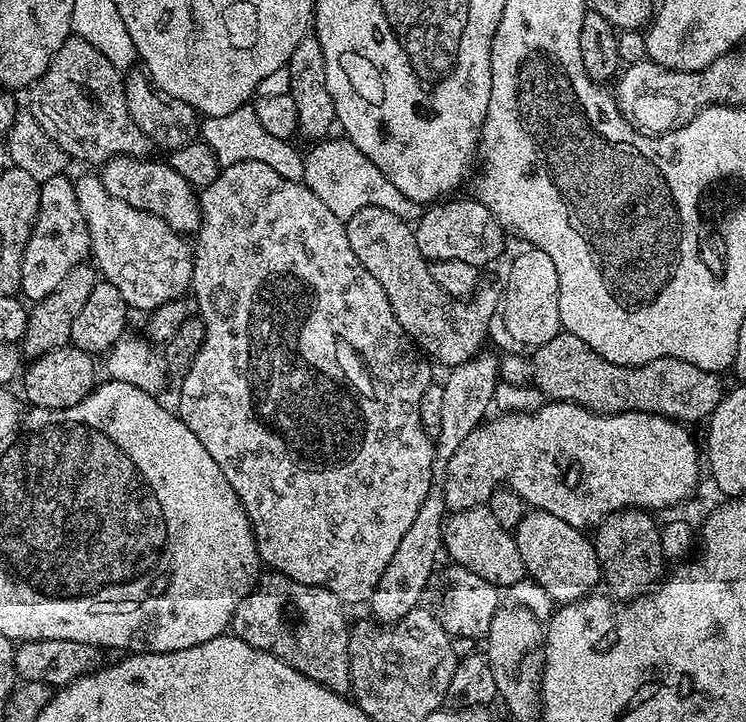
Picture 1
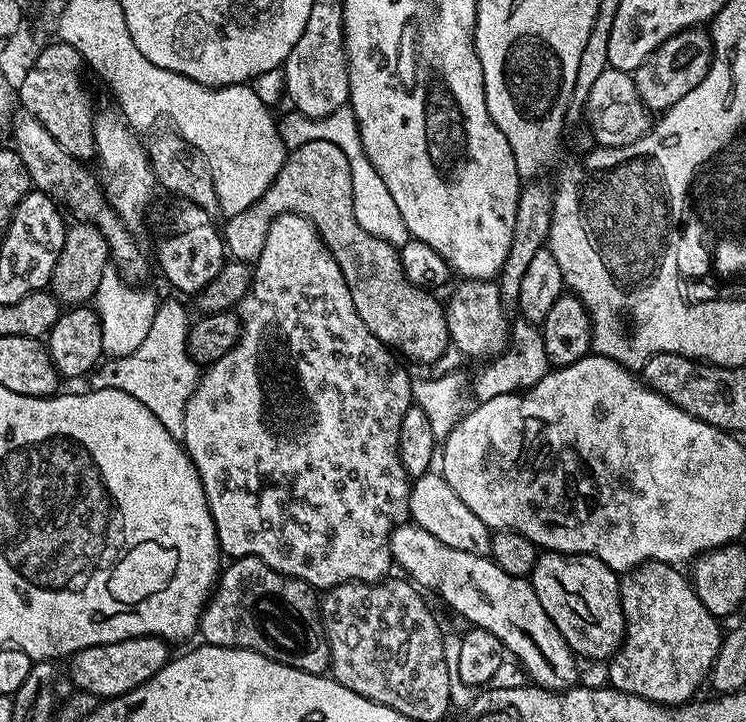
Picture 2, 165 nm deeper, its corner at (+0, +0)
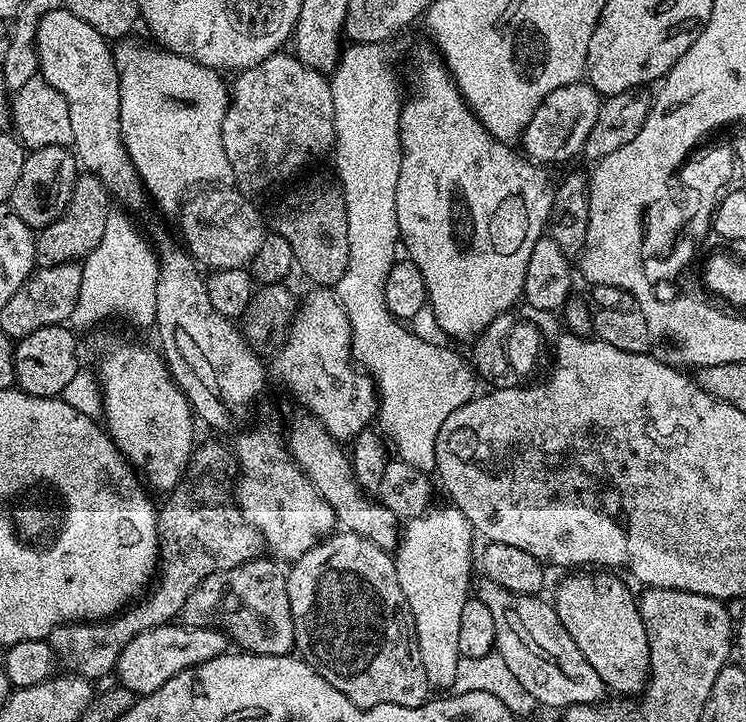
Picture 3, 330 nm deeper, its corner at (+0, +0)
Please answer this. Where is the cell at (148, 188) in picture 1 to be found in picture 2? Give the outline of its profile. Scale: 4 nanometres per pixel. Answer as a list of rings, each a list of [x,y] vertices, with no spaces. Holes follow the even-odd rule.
[[[185,203],[184,209],[172,220],[172,232],[156,248],[156,258],[164,276],[180,292],[185,292],[188,298],[210,286],[214,278],[218,278],[226,263],[224,237],[218,224],[212,221],[212,214],[196,204]]]

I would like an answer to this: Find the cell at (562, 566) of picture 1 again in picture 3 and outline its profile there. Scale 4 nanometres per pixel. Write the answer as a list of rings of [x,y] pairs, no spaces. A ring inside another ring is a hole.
[[[580,570],[568,574],[556,588],[554,607],[562,626],[582,650],[586,662],[594,666],[609,693],[636,698],[648,685],[650,646],[637,597],[619,580],[619,575],[604,570]]]

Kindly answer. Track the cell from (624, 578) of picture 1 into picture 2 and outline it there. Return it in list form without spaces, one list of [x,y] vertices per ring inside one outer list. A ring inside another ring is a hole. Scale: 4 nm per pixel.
[[[647,560],[623,573],[620,580],[620,601],[624,615],[624,640],[607,661],[607,683],[622,690],[628,696],[641,696],[651,704],[679,706],[689,703],[700,688],[700,683],[709,679],[709,672],[715,662],[722,639],[721,621],[712,616],[702,604],[702,599],[693,588],[687,575],[679,567]]]

